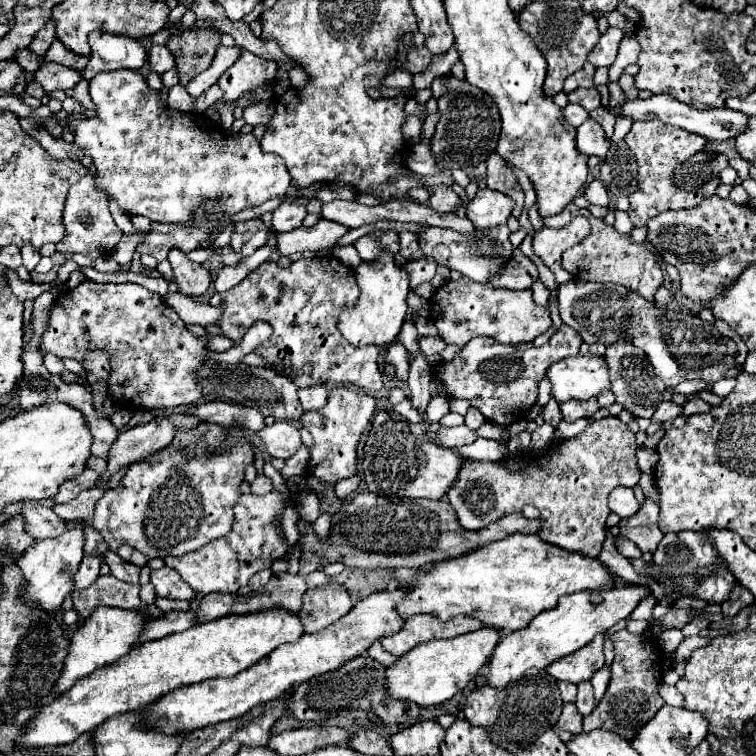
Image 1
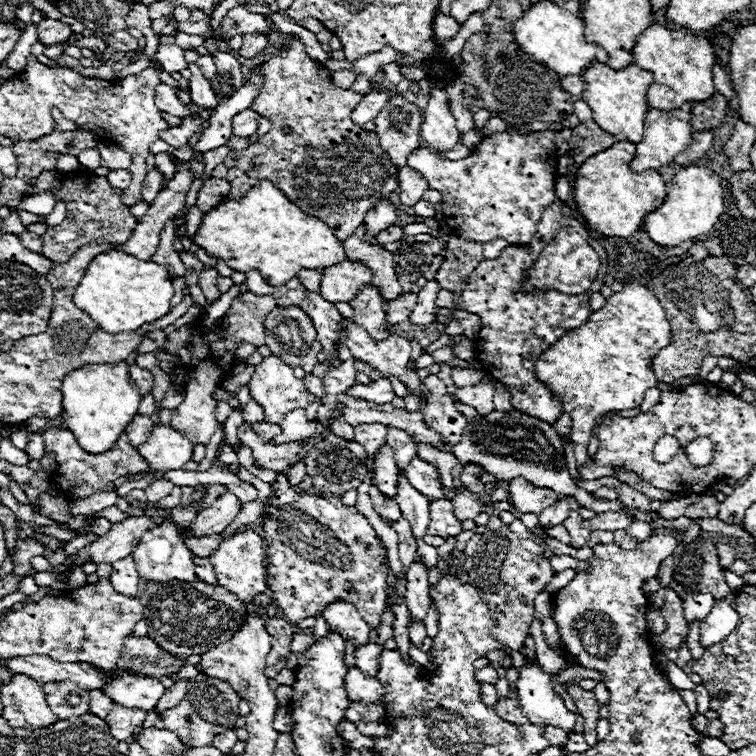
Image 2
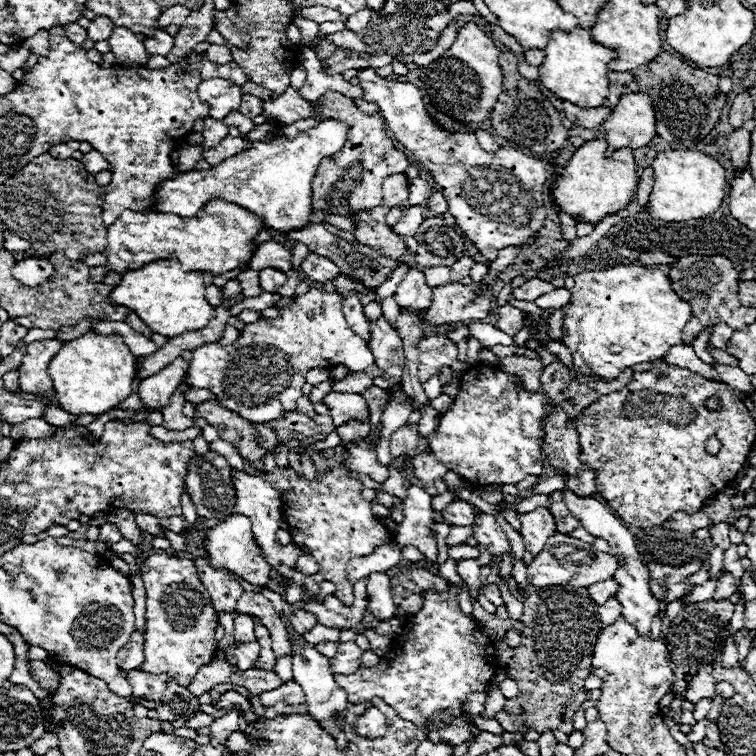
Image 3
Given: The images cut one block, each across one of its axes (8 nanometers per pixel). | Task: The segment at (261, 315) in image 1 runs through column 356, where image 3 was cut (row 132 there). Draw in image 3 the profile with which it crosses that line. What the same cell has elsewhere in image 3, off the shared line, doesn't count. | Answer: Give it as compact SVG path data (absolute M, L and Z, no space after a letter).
M328 92L324 94L318 102L312 106L322 106L322 116L316 120L298 120L294 124L278 124L286 136L296 136L296 132L312 128L312 124L320 122L322 118L336 118L336 120L346 120L348 124L348 138L346 144L336 156L324 158L320 162L320 168L316 170L316 176L312 180L312 196L316 200L316 212L332 212L340 214L344 218L350 218L362 208L376 208L382 202L382 182L390 174L404 172L408 168L406 156L394 146L392 138L386 132L386 122L380 114L366 116L362 114L356 104L338 94L338 92Z

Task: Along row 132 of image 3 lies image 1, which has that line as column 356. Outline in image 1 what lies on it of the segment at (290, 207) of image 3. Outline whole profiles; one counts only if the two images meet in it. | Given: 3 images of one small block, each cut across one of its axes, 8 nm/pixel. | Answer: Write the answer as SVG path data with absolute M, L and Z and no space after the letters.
M382 250L376 260L362 262L356 268L356 280L360 288L360 296L354 304L354 308L344 310L338 316L338 330L340 334L352 344L352 346L364 346L364 344L388 344L398 334L408 314L408 292L410 292L410 278L402 266L396 266L394 254L388 250Z

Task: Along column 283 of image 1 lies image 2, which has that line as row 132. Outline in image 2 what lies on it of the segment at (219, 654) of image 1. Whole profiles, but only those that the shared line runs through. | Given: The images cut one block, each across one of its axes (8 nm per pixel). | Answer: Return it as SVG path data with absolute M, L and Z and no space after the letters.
M592 64L592 68L584 70L580 76L584 82L584 100L594 112L594 120L600 128L616 136L620 142L638 144L644 138L644 118L648 112L646 92L654 80L652 72L640 70L636 64L624 70L612 70L604 64Z

